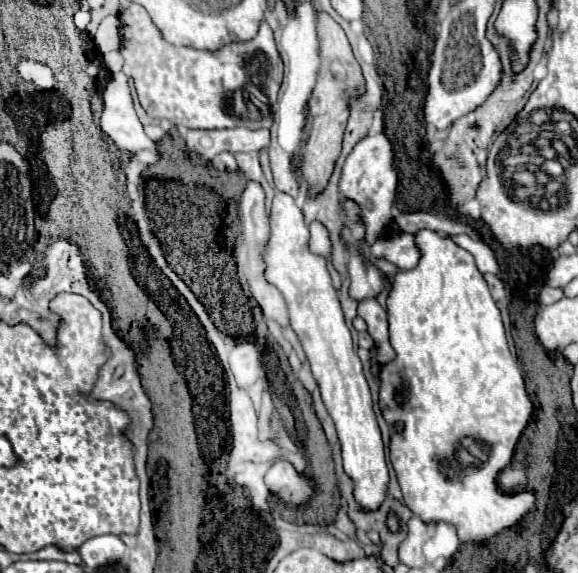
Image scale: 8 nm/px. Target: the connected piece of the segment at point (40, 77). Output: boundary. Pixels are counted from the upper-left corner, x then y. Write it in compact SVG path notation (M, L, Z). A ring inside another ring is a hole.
M21 61L17 65L17 71L21 75L21 79L25 81L35 81L37 89L45 91L45 89L55 89L57 87L57 81L53 77L53 73L49 71L49 67L41 65L41 63L35 63L35 61Z

